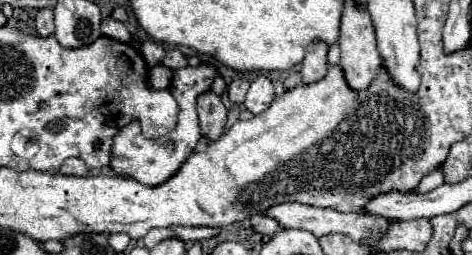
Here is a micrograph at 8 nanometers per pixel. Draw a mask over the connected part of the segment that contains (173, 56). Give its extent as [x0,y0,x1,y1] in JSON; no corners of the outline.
[162,49,188,69]

